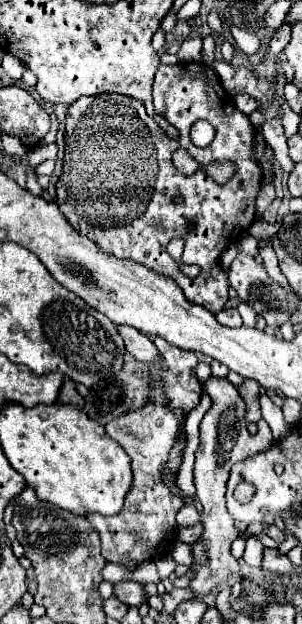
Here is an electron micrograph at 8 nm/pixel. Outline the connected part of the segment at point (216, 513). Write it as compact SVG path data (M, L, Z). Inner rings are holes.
M209 377L203 383L203 391L211 397L213 405L211 409L205 413L199 429L201 429L201 443L199 449L195 453L195 487L197 487L197 501L203 505L203 517L201 523L205 525L203 535L199 537L201 543L207 545L207 555L209 555L209 563L203 567L195 567L197 569L197 577L191 581L191 589L195 591L197 597L207 595L215 585L227 583L229 577L237 577L239 575L239 563L237 559L233 559L231 555L231 543L233 539L237 539L237 529L233 527L231 515L225 509L225 483L229 479L229 469L235 461L253 457L259 451L265 451L271 443L273 443L273 435L269 425L261 419L259 431L257 435L249 435L247 431L247 405L243 401L243 397L239 395L237 387L229 381L229 379L217 379L217 377Z

